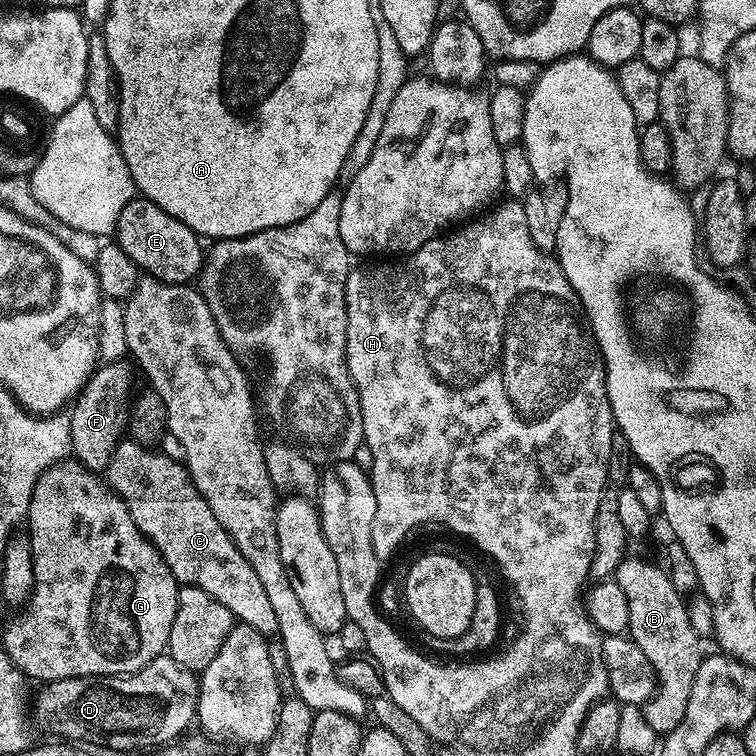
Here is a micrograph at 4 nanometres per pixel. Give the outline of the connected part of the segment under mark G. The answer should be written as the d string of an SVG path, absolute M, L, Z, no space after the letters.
M75 458L57 460L56 463L49 465L34 486L34 494L30 498L26 517L26 531L28 537L32 539L34 550L34 584L31 595L23 605L24 613L14 617L4 632L2 651L29 681L47 682L75 676L123 676L146 666L155 656L161 655L167 649L170 626L174 626L174 614L178 610L180 588L160 551L152 545L151 540L144 537L142 530L138 530L134 518L130 518L130 510L126 510L126 502L108 485L103 475L91 472L85 464L81 464Z

